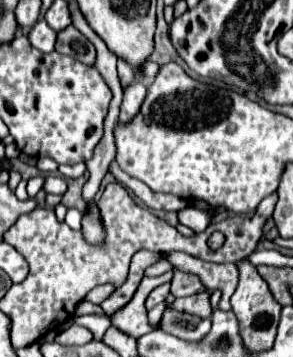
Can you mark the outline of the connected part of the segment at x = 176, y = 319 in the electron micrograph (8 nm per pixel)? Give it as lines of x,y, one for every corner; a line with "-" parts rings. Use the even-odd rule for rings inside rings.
166,309
162,315
162,331
176,335
180,339
186,341
200,341
212,327
210,319
202,319
196,315
188,315
188,313
178,313
174,309

